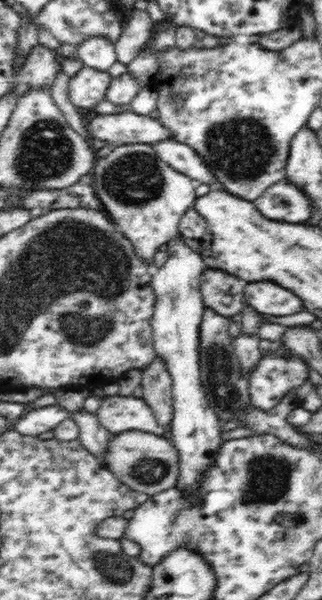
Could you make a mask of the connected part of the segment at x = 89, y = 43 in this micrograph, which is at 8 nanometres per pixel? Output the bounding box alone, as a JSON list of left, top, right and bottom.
[77,36,116,72]

